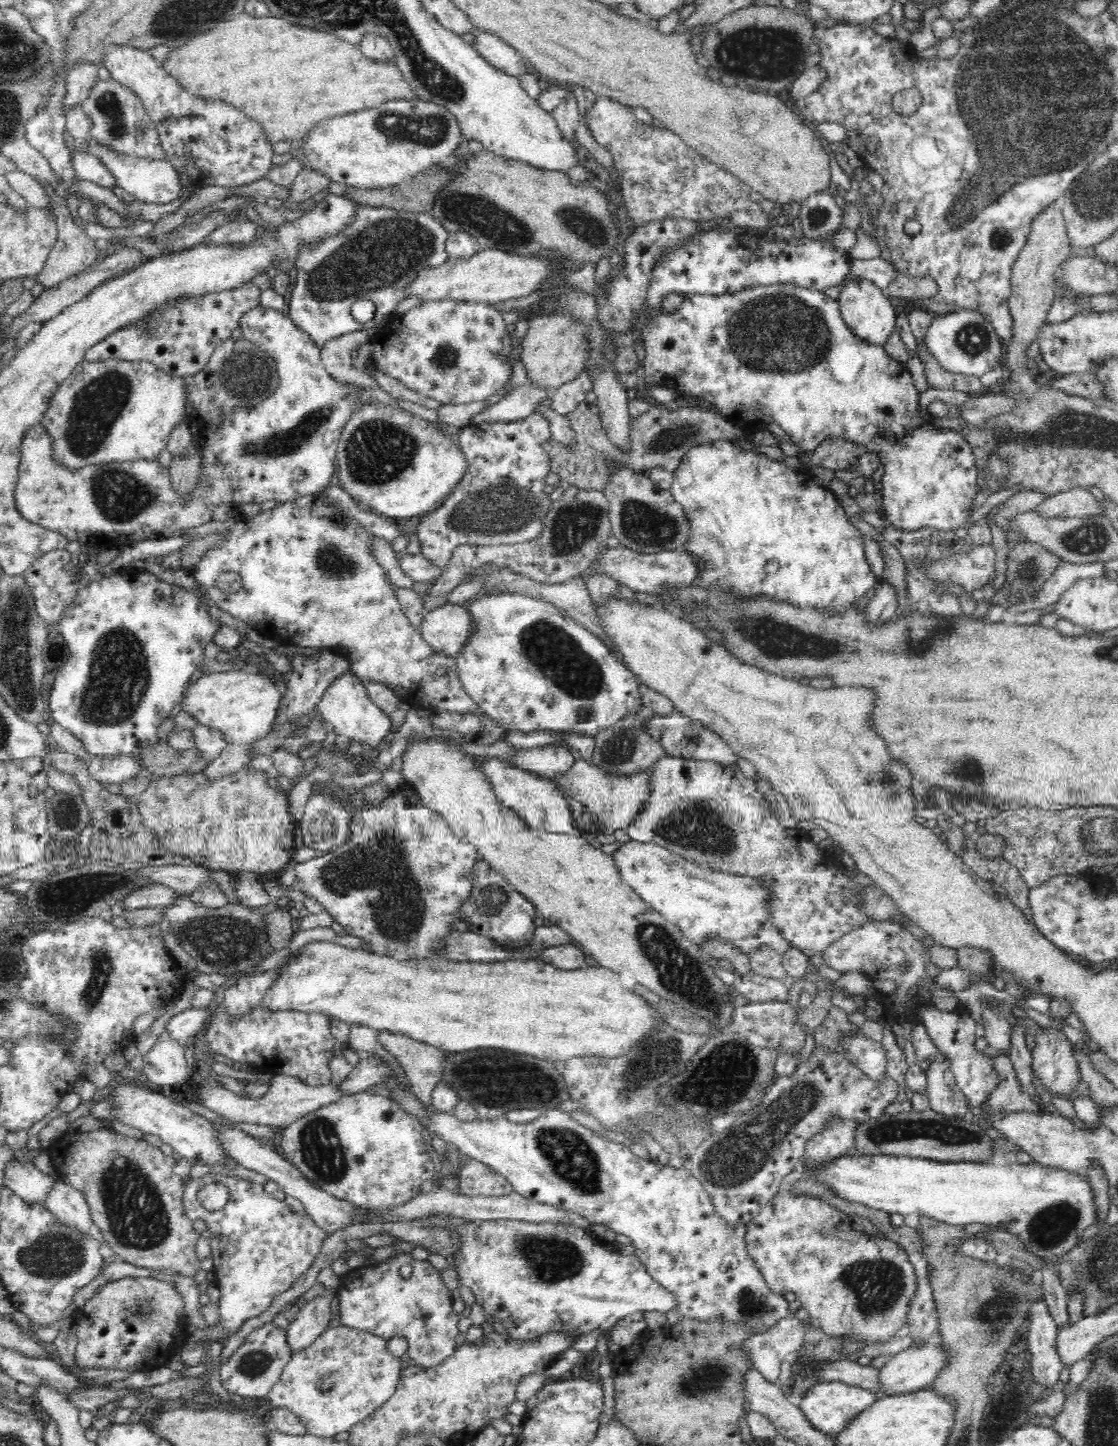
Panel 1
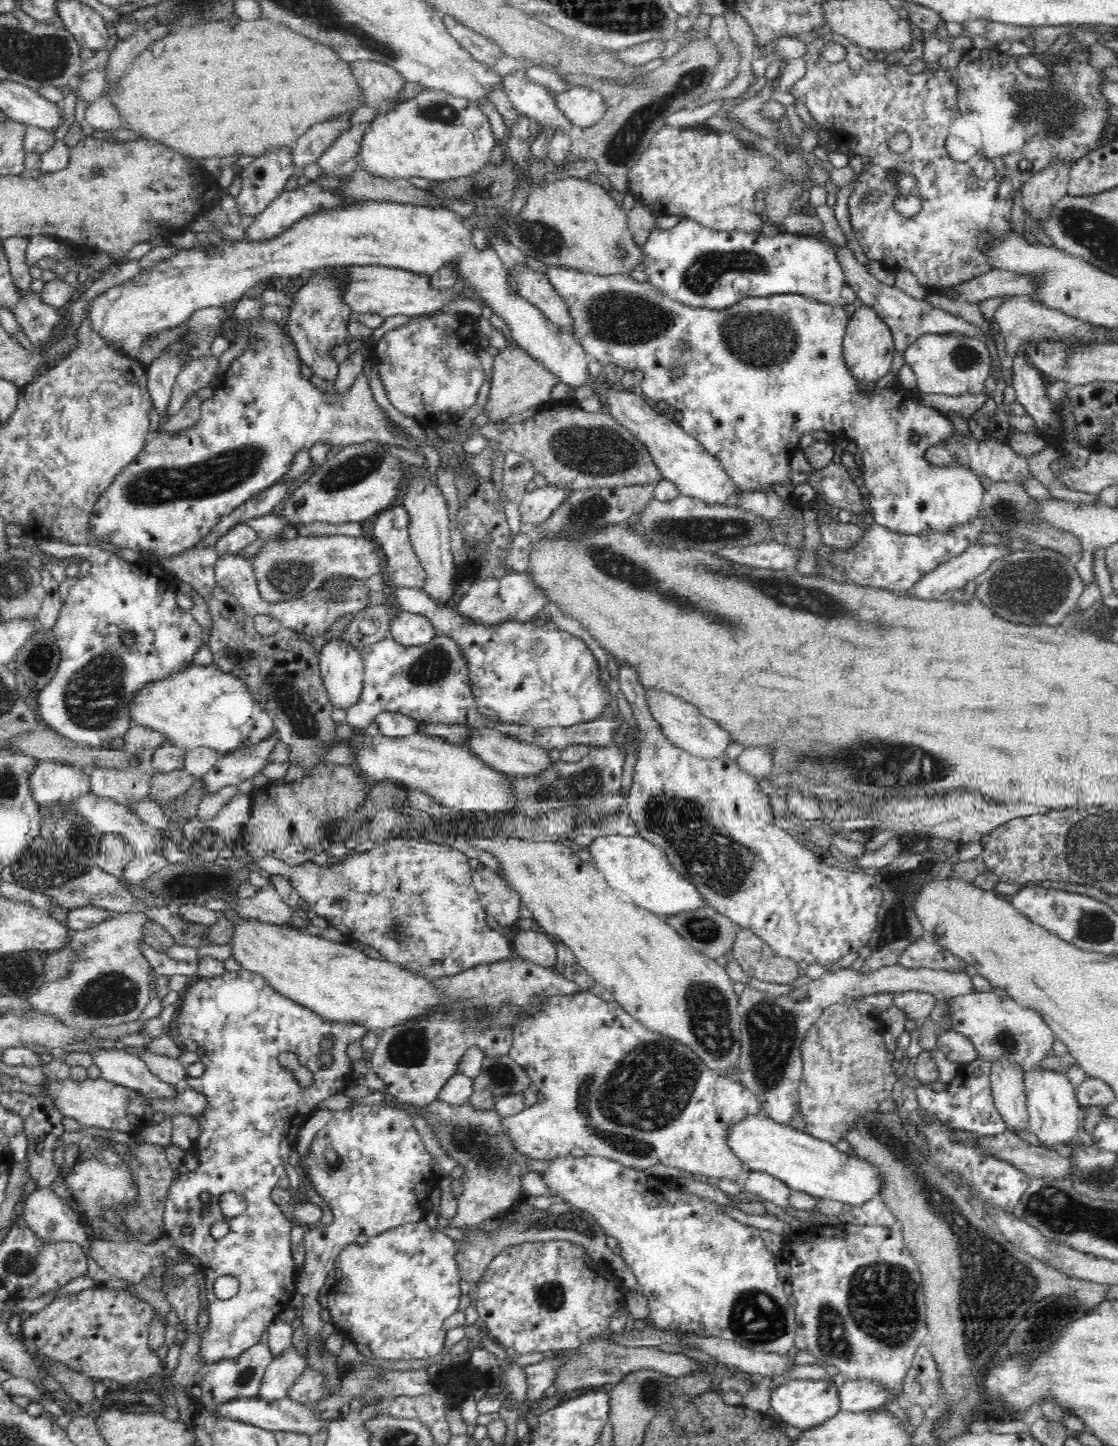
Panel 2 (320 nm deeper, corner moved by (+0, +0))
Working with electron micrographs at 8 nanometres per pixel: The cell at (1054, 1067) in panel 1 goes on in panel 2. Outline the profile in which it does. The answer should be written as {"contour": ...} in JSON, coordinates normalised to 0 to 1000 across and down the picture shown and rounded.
{"contour":[[[930,737],[920,740],[917,743],[917,756],[920,779],[933,793],[947,795],[945,793],[948,792],[951,795],[952,790],[957,791],[963,787],[963,782],[967,779],[966,775],[970,770],[965,765],[962,751],[954,743]]]}

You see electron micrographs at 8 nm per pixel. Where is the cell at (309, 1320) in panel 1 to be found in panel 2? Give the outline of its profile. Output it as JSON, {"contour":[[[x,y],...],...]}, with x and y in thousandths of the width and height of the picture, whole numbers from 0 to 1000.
{"contour":[[[259,930],[240,944],[232,963],[233,966],[249,968],[257,966],[258,959],[274,946],[274,938]]]}

